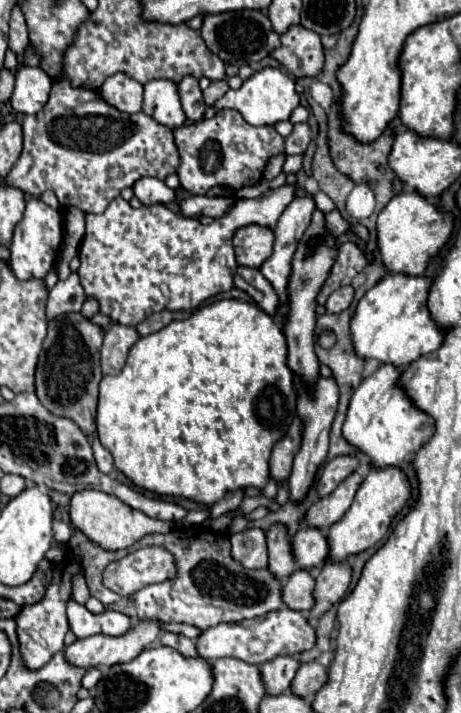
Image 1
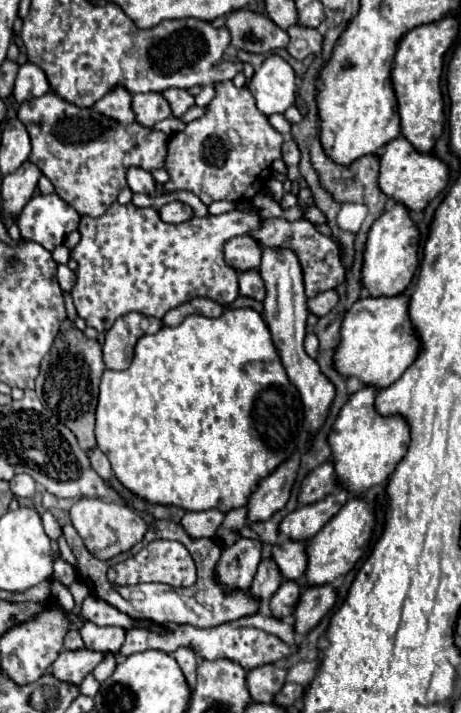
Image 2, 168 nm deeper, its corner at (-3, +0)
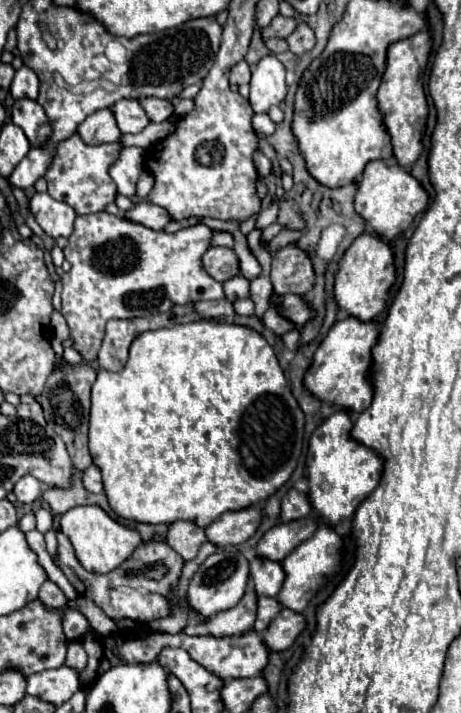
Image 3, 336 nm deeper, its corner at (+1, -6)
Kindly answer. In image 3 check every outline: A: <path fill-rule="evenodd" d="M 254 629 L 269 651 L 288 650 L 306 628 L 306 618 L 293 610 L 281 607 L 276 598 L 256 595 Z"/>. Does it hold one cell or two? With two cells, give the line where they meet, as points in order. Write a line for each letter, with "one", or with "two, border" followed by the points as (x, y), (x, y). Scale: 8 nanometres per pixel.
A: two, border (282, 607), (270, 620), (261, 636)

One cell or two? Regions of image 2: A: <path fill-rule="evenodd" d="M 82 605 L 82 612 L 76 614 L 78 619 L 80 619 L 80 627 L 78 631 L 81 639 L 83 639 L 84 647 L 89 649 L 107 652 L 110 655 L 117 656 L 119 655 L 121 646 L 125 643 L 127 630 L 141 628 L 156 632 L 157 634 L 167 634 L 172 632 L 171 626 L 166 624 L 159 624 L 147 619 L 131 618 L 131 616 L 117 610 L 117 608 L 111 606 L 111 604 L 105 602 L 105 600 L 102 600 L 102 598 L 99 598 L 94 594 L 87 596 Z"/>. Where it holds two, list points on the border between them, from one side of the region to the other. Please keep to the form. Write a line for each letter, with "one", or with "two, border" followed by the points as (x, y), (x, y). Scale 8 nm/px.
A: two, border (81, 612), (85, 618), (98, 625), (117, 625), (126, 630)

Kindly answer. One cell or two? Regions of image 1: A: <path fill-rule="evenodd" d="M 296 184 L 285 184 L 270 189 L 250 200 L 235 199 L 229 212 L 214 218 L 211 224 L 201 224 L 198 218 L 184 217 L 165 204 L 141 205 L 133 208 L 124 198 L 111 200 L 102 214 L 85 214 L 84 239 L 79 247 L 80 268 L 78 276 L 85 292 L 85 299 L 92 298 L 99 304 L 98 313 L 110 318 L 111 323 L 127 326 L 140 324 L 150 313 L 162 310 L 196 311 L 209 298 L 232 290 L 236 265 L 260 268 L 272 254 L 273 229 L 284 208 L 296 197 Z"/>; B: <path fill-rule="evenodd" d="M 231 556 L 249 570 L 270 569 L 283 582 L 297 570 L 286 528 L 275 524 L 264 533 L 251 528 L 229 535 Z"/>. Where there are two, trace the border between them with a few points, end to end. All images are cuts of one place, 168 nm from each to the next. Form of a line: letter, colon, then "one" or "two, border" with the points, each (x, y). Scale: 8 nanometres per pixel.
A: two, border (272, 229), (255, 223), (249, 223), (240, 227), (232, 236), (231, 248), (236, 264)
B: two, border (266, 533), (266, 550), (267, 567)

